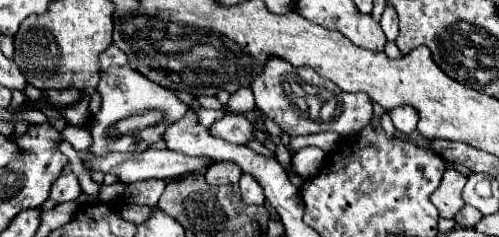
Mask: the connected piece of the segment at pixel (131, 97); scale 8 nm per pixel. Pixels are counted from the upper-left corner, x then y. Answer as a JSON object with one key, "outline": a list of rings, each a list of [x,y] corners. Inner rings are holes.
{"outline":[[[111,65],[109,69],[105,69],[101,73],[101,81],[97,85],[97,91],[101,93],[101,111],[97,113],[97,117],[93,117],[91,125],[91,135],[93,135],[93,145],[89,147],[89,151],[93,153],[107,153],[107,151],[135,151],[135,149],[147,149],[151,143],[155,141],[161,141],[163,137],[163,131],[167,129],[167,123],[175,123],[179,121],[185,111],[189,109],[185,103],[181,103],[173,91],[153,83],[151,79],[147,79],[145,75],[141,75],[139,71],[131,69],[129,65],[125,67],[117,67],[117,65]],[[151,109],[157,109],[163,113],[163,121],[159,125],[153,125],[153,127],[147,127],[145,131],[131,131],[127,135],[121,135],[115,127],[117,121],[121,119],[127,119],[131,115],[139,115],[139,113],[145,113],[145,111],[151,111]]]}

